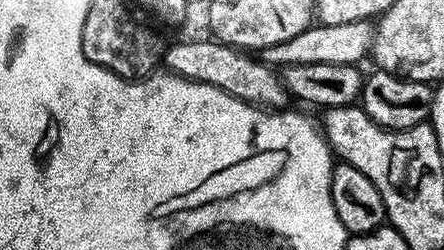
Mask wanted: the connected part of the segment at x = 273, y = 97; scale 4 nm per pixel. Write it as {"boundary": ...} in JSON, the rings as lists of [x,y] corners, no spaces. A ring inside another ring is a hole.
{"boundary":[[[204,38],[205,40],[185,40],[182,44],[170,43],[165,50],[164,67],[174,76],[182,76],[195,82],[203,82],[207,86],[215,86],[235,98],[245,100],[248,104],[255,104],[258,108],[266,110],[281,110],[286,107],[285,103],[290,103],[291,97],[285,90],[285,81],[268,64],[262,64],[260,59],[253,60],[248,51],[233,48],[229,44],[220,44],[215,39]]]}

